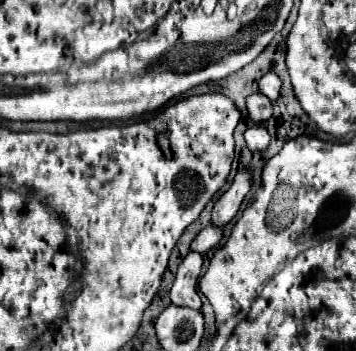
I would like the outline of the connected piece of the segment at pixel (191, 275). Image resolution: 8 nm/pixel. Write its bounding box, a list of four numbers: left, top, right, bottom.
[169,251,203,309]

